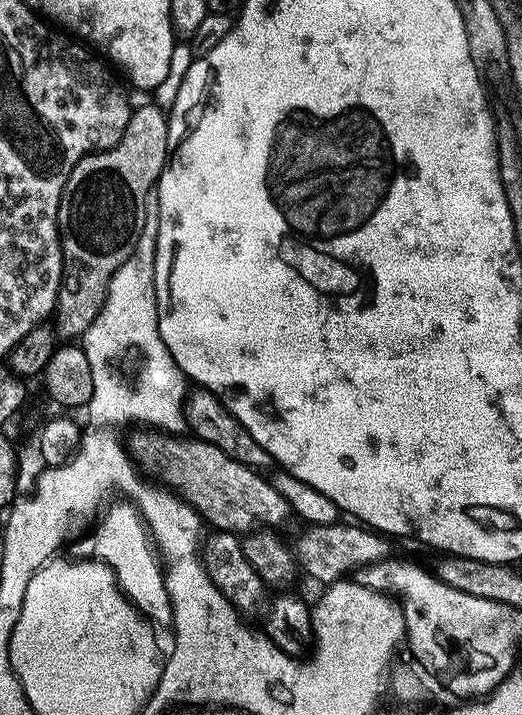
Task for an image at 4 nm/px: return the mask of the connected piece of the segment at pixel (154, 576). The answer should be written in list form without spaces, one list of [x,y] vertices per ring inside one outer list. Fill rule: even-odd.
[[[120,503],[124,504],[114,505],[96,528],[96,537],[92,540],[95,559],[110,565],[116,583],[145,618],[152,622],[171,621],[172,603],[168,597],[168,587],[164,584],[162,564],[150,543],[149,533],[131,503]]]

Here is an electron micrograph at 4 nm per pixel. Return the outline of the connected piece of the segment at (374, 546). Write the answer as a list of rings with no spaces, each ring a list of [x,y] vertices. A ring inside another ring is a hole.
[[[337,522],[305,527],[305,532],[294,543],[294,559],[299,571],[321,580],[321,585],[327,586],[336,580],[355,573],[356,569],[375,560],[383,560],[389,555],[389,541],[383,535],[377,534],[356,522]]]

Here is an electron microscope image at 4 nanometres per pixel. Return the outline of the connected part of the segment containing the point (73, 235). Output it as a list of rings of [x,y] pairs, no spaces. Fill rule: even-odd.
[[[155,102],[140,105],[137,103],[135,107],[133,107],[132,116],[126,122],[126,130],[122,134],[120,141],[118,141],[112,148],[103,148],[100,152],[92,152],[89,156],[83,156],[83,158],[81,158],[81,160],[74,166],[74,170],[70,170],[70,178],[62,190],[62,198],[60,199],[58,214],[56,215],[56,226],[60,230],[60,246],[64,250],[64,278],[60,286],[60,295],[56,298],[56,311],[54,313],[54,321],[56,320],[56,324],[54,323],[54,331],[57,337],[83,337],[84,331],[90,326],[90,322],[94,322],[94,318],[98,318],[98,314],[106,302],[108,283],[110,282],[110,278],[114,278],[114,270],[118,270],[118,266],[122,266],[122,262],[126,262],[126,258],[130,258],[134,246],[138,246],[138,234],[142,234],[142,222],[146,222],[146,198],[153,195],[160,175],[164,172],[164,166],[170,159],[167,118],[168,116],[166,115],[166,112]]]

